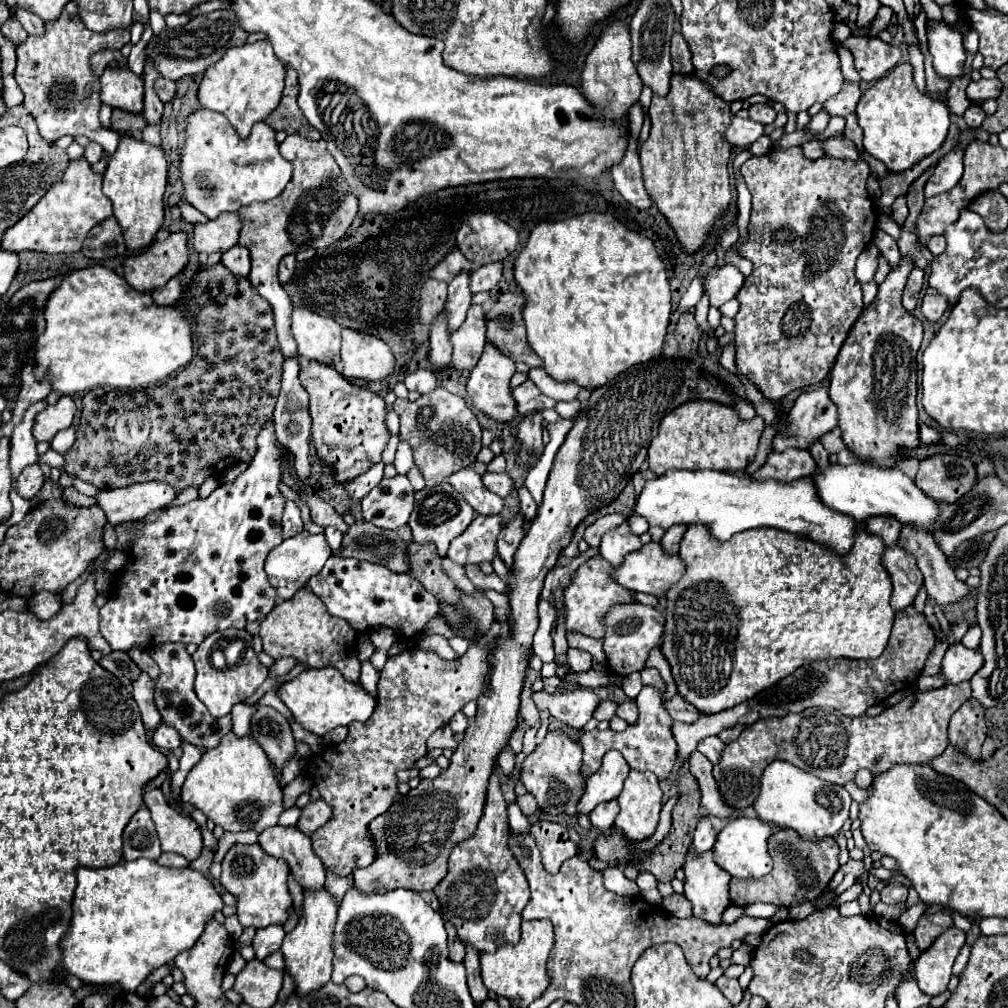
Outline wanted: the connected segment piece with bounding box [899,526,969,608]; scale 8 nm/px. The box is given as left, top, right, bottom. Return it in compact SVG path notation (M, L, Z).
M903 526L899 546L917 558L917 566L925 578L925 590L939 606L957 604L969 594L969 586L955 578L953 568L947 564L945 554L939 550L933 536Z

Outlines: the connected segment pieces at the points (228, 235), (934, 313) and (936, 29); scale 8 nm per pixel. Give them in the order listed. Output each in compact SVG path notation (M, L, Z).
M223 212L219 218L207 224L197 224L193 234L193 248L197 252L211 254L215 250L227 250L239 242L241 220L237 212Z
M933 294L933 296L925 296L925 298L923 298L921 312L923 312L923 316L925 316L927 320L937 322L937 320L943 316L943 312L947 310L947 306L949 306L949 302L947 302L945 296Z
M927 22L927 42L929 54L933 56L933 68L939 76L947 80L961 78L963 64L967 60L961 34L945 22Z

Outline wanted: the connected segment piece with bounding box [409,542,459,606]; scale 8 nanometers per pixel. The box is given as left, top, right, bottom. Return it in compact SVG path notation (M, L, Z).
M409 544L409 564L411 564L411 576L415 576L431 594L437 596L439 602L459 604L459 592L457 586L449 580L449 576L441 570L441 558L435 552L433 544Z

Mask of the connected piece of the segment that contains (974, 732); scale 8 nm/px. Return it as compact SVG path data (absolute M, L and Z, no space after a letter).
M969 698L951 718L949 722L949 740L953 746L971 754L973 758L981 756L981 746L987 738L987 718L985 708Z

